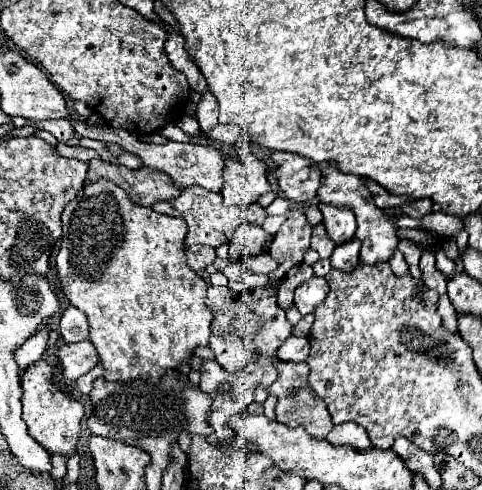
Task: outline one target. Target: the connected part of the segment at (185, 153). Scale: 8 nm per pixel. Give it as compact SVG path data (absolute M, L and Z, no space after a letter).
M76 122L76 132L80 136L86 136L86 138L80 138L80 144L86 146L86 148L92 148L96 150L104 160L106 160L106 152L104 152L104 144L102 142L114 142L118 144L120 148L124 148L126 152L120 156L120 158L110 158L108 154L108 160L114 162L114 164L122 164L126 168L132 168L132 170L138 170L142 166L148 166L148 168L154 168L154 170L160 170L164 174L170 176L170 180L174 182L176 188L184 190L188 186L202 186L206 190L212 190L212 192L220 192L222 190L222 170L224 170L224 160L220 156L220 152L212 146L200 146L200 144L180 144L180 142L168 142L168 144L148 144L148 142L140 142L134 134L126 132L126 130L116 130L116 128L110 128L110 126L102 126L102 128L94 128L94 126L88 126L86 122Z

